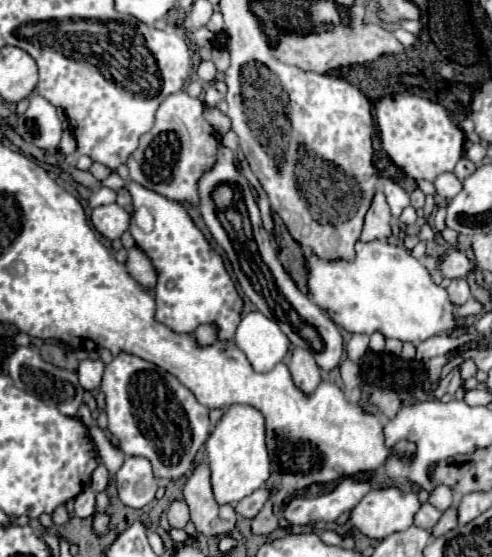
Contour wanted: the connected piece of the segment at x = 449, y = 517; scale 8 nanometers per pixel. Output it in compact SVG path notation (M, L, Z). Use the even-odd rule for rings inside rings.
M448 509L446 513L442 513L442 519L438 521L438 525L432 529L432 537L440 537L440 535L446 535L448 531L452 531L454 527L458 525L458 519L456 519L456 509Z

